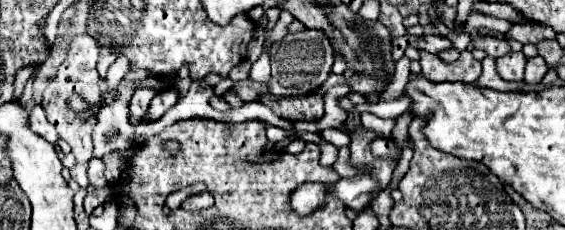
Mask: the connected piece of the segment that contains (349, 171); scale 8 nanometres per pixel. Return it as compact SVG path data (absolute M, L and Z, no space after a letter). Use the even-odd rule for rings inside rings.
M344 146L338 149L338 158L333 165L333 168L341 177L352 177L352 175L356 175L356 173L358 173L358 171L354 171L354 167L350 167L349 146Z

